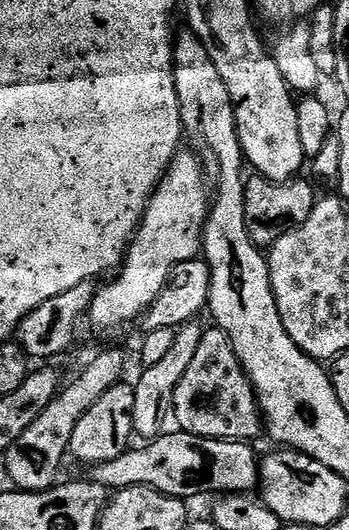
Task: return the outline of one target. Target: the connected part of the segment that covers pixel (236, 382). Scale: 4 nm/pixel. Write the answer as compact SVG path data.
M212 327L202 335L198 352L174 391L172 413L183 432L199 437L251 442L252 437L262 433L262 414L256 391L236 358L230 339L221 329Z

